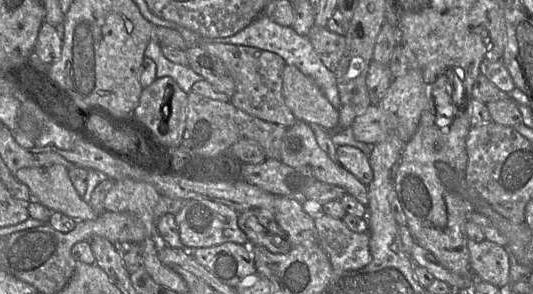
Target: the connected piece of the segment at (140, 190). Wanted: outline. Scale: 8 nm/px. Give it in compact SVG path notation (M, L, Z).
M130 178L114 181L104 199L104 209L108 212L128 212L137 216L146 230L156 236L156 218L154 207L160 194L149 183Z

